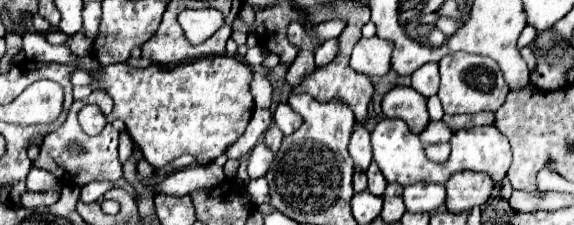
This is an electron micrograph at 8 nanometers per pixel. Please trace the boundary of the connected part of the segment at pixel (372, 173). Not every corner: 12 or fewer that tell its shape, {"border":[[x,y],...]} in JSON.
{"border":[[372,162],[366,170],[368,190],[382,196],[386,190],[386,178],[378,164]]}

